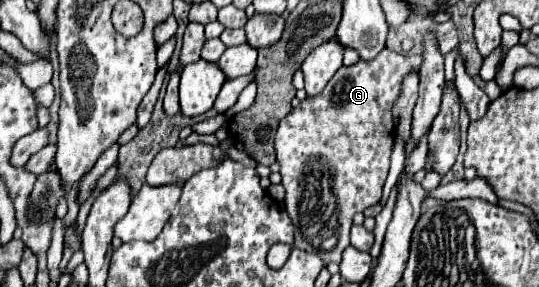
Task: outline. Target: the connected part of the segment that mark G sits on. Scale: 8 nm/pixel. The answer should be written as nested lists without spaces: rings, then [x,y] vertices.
[[[384,48],[384,52],[370,62],[358,60],[352,66],[338,68],[318,96],[304,98],[298,108],[280,120],[274,144],[276,158],[280,162],[282,186],[286,188],[286,212],[292,218],[296,232],[296,248],[318,254],[324,262],[340,262],[342,252],[350,246],[348,236],[352,228],[352,216],[380,202],[394,146],[390,108],[400,94],[402,76],[418,66],[420,56],[402,56]]]

